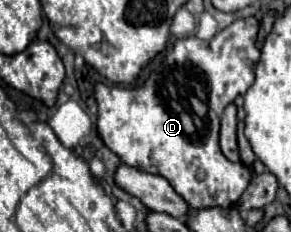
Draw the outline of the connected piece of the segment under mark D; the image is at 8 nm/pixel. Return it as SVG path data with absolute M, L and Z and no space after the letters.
M247 17L247 19L237 19L233 21L229 27L225 27L223 31L219 31L213 39L209 41L201 41L197 37L185 37L185 39L177 39L173 43L173 49L169 53L165 53L163 57L163 73L159 69L153 69L153 73L149 73L149 77L139 85L139 87L111 87L111 85L105 85L105 83L95 83L95 101L97 101L97 107L99 107L99 113L97 113L97 135L99 139L129 167L135 167L135 169L141 169L141 171L147 171L147 173L153 173L153 175L161 175L165 179L169 179L169 183L173 185L173 189L193 207L193 209L201 209L201 207L213 207L213 205L219 205L219 207L233 207L237 203L237 199L241 197L241 193L245 191L245 187L251 183L251 171L247 165L243 163L231 163L229 159L225 159L225 155L221 153L221 147L219 147L219 117L223 113L223 109L241 93L245 93L251 85L253 85L253 67L257 67L257 59L259 59L259 49L255 47L255 39L257 39L257 31L259 31L259 21L255 17Z

